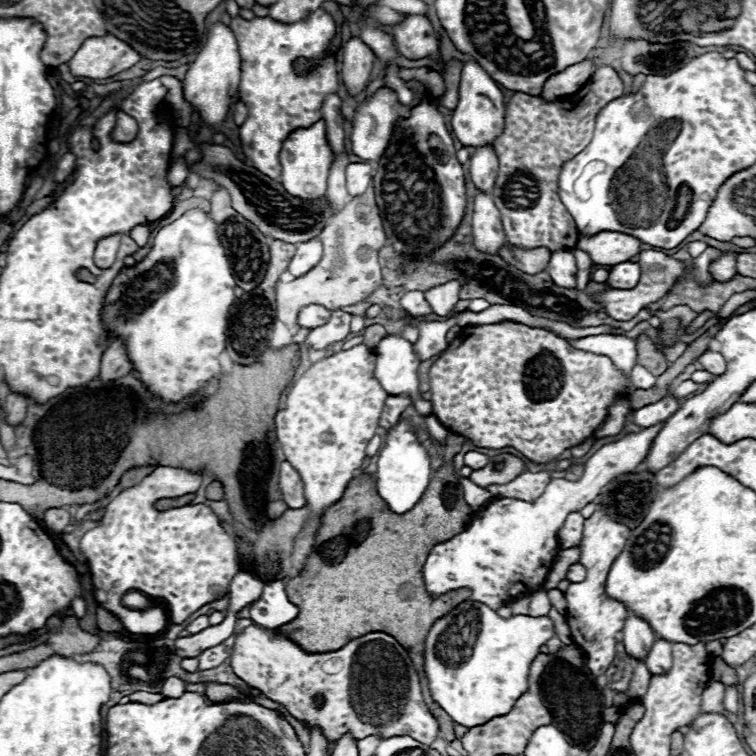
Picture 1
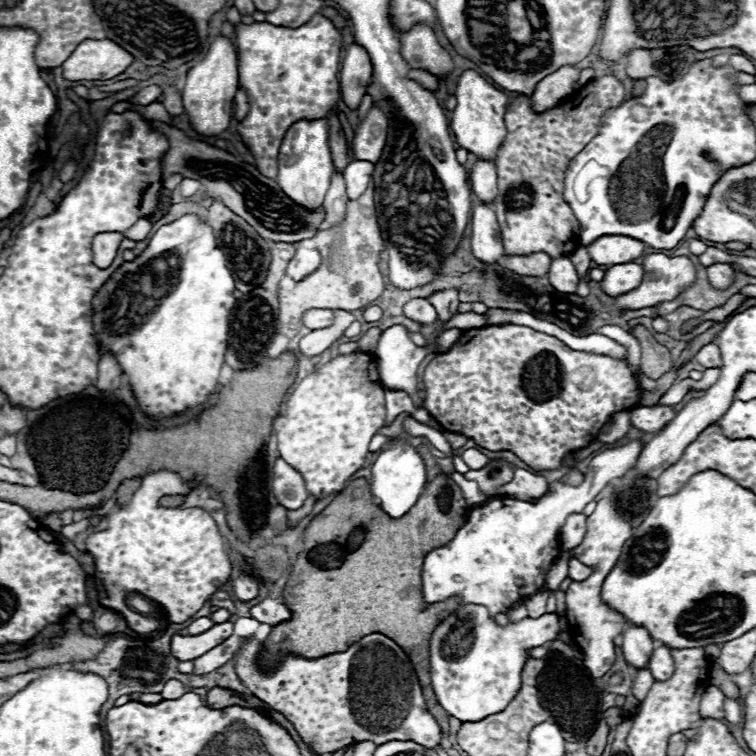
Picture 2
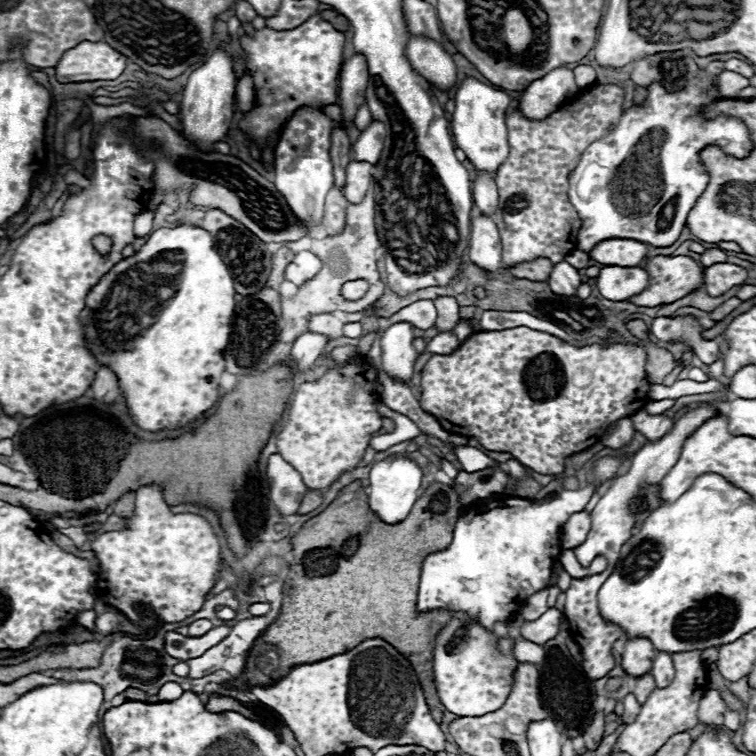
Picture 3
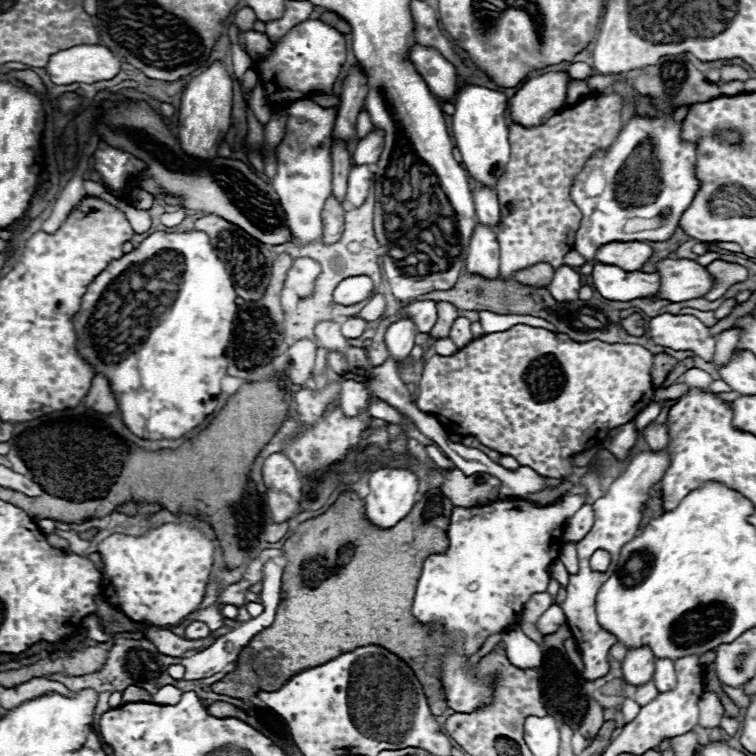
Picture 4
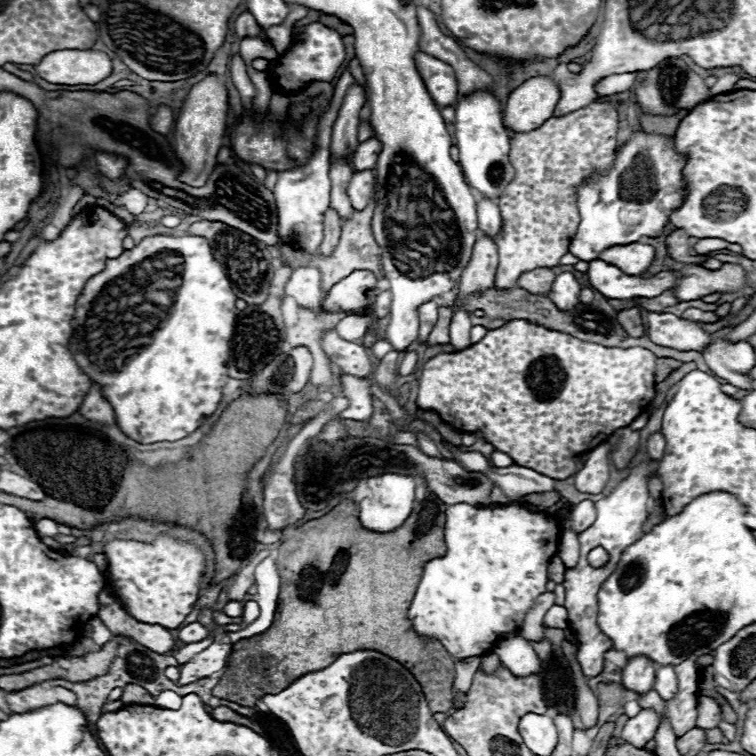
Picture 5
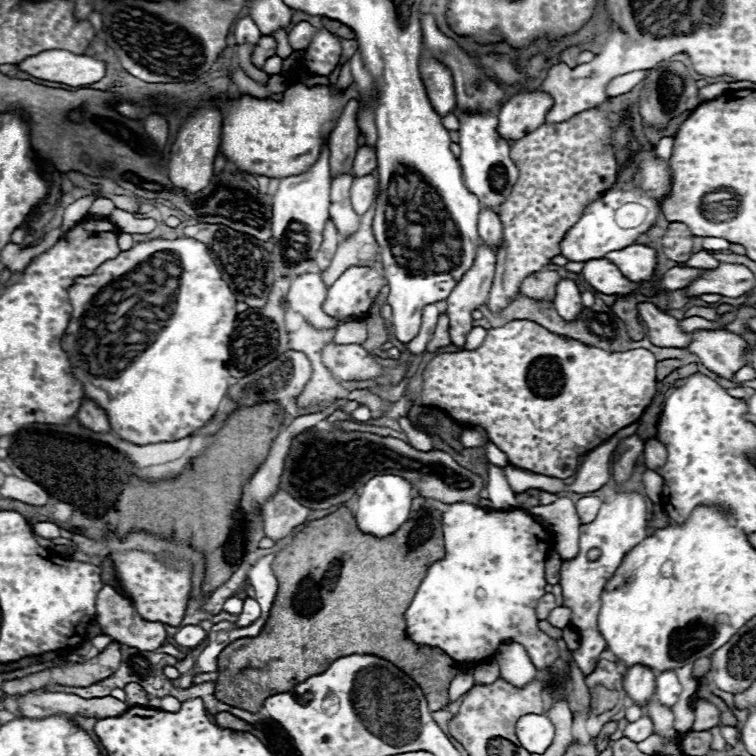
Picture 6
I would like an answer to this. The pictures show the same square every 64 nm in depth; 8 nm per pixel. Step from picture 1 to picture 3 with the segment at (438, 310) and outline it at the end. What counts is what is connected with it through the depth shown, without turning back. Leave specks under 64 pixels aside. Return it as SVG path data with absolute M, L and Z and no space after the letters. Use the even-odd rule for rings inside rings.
M438 296L434 298L434 306L438 310L438 320L436 320L436 328L440 332L452 330L456 326L456 322L460 320L458 316L458 302L454 296Z

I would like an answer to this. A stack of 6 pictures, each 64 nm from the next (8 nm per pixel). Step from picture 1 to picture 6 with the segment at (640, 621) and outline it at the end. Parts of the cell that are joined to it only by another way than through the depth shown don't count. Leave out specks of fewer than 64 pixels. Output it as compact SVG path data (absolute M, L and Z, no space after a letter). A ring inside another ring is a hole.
M634 664L632 668L628 668L628 672L624 676L624 690L632 698L632 702L642 706L656 692L654 670L644 664Z

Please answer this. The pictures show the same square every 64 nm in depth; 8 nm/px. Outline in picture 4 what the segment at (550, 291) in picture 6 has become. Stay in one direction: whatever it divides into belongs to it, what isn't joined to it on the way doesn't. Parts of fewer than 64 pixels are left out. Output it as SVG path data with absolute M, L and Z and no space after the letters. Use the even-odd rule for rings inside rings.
M538 262L534 266L528 266L524 270L518 270L514 274L516 282L526 282L528 286L548 286L550 278L554 274L554 268L546 262Z

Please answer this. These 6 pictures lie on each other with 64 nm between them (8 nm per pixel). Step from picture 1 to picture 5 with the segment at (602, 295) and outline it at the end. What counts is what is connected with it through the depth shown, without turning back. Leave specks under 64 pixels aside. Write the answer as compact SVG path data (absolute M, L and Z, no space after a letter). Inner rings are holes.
M684 264L682 268L666 268L672 272L678 272L680 284L672 288L674 296L682 302L698 300L712 292L734 292L746 282L744 268L738 264L724 264L722 270L706 270L698 264Z

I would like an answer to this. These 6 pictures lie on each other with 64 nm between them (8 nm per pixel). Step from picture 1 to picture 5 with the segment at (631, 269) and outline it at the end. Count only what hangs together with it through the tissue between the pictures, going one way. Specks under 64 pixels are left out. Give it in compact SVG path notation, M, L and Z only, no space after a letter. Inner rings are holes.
M592 260L588 268L588 280L592 288L596 288L606 298L630 300L630 298L654 298L678 284L678 274L658 272L654 276L630 276L624 274L618 266Z

